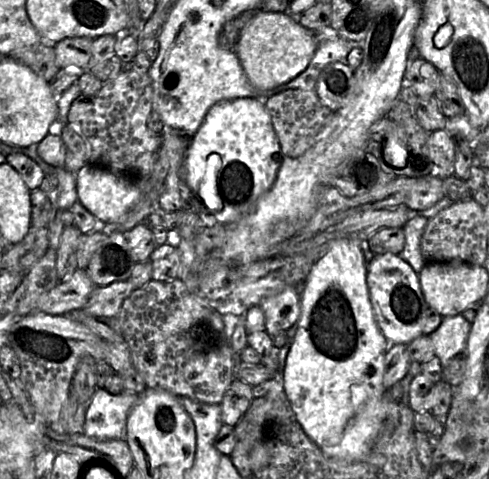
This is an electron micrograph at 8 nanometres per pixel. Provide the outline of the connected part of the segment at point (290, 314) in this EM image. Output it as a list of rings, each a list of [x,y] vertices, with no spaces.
[[[286,287],[282,292],[265,298],[259,306],[265,315],[265,332],[274,338],[297,324],[301,315],[301,289]]]

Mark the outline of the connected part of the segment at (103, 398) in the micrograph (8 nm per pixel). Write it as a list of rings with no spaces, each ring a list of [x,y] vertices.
[[[97,389],[88,407],[83,434],[98,440],[126,439],[127,420],[140,395],[124,391],[112,395],[104,389]]]

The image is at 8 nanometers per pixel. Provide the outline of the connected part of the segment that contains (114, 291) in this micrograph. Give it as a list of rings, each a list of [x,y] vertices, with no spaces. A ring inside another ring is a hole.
[[[118,281],[108,286],[95,286],[82,310],[96,317],[116,317],[126,298],[135,287],[129,281]]]

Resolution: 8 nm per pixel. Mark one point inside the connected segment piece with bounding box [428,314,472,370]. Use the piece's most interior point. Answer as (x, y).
(450, 338)

